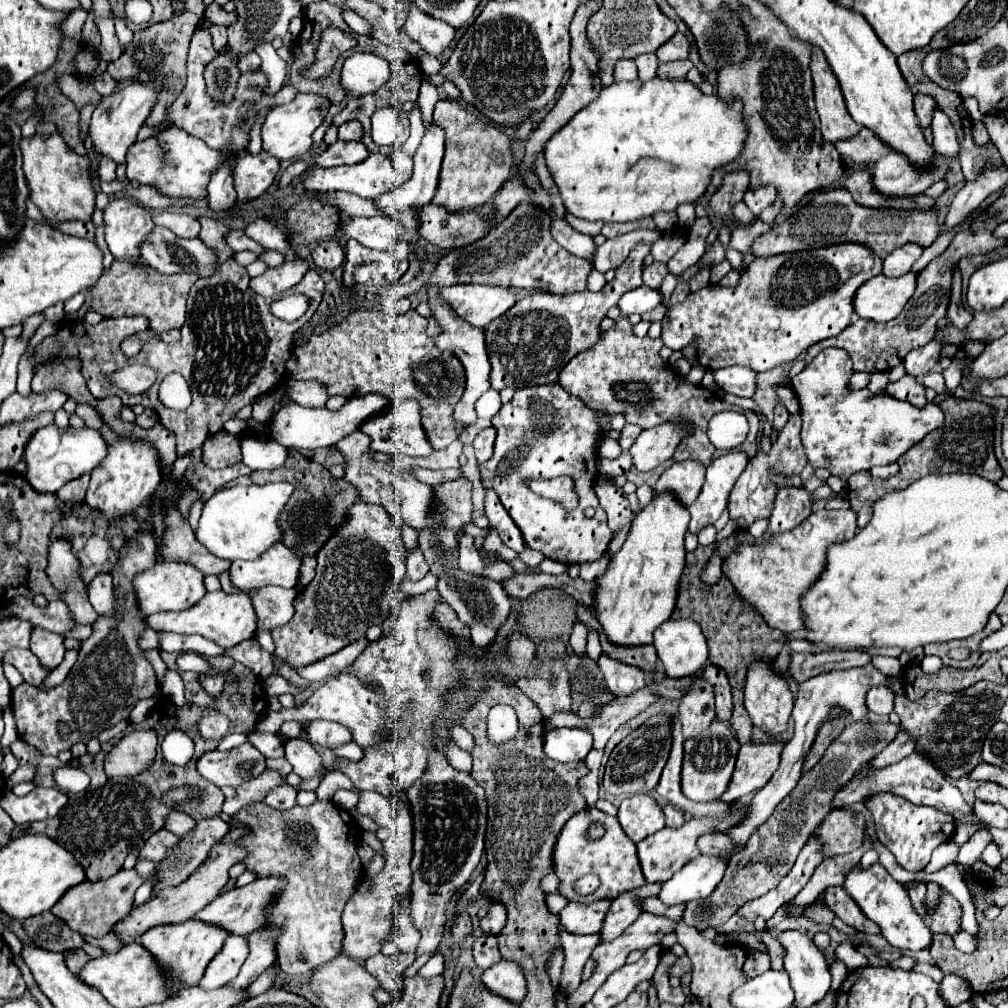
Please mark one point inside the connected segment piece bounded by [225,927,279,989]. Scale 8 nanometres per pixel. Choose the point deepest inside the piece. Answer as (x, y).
(262, 943)

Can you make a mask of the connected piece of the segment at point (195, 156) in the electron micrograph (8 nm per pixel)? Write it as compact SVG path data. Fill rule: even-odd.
M171 125L163 135L135 141L127 151L127 179L151 185L169 199L199 201L207 197L207 185L211 173L221 167L225 157L205 145L199 137L191 137L187 131Z

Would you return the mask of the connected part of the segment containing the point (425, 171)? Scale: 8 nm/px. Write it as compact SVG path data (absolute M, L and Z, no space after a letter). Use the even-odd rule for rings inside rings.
M431 123L431 127L427 129L421 145L417 147L415 155L413 155L413 179L405 184L395 188L375 199L375 203L379 205L379 209L387 215L387 217L397 217L405 227L409 229L417 229L417 219L413 209L419 205L425 205L433 199L433 193L437 191L437 181L439 181L439 169L441 169L441 159L443 159L443 143L445 143L445 131Z

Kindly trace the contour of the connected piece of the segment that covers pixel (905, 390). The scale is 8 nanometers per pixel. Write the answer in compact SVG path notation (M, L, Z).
M905 375L903 379L899 379L897 383L889 383L887 385L887 393L895 399L901 401L909 401L915 407L925 407L927 399L925 399L925 387L915 379Z

